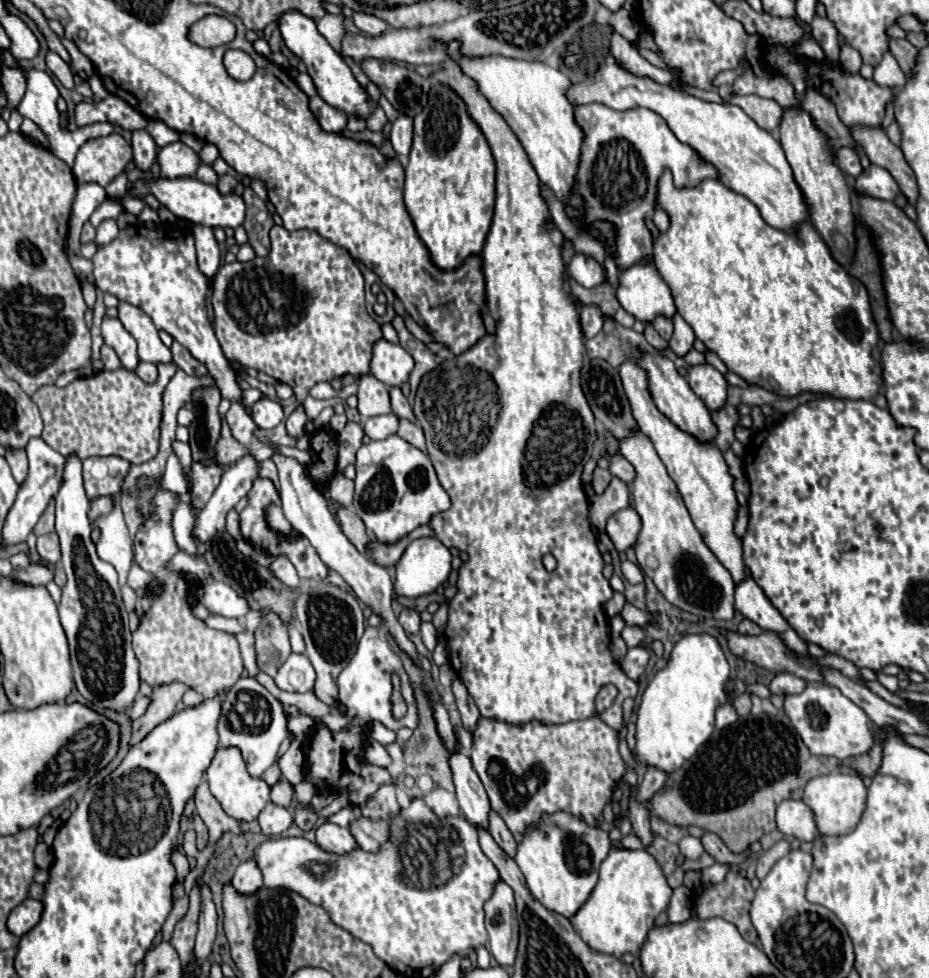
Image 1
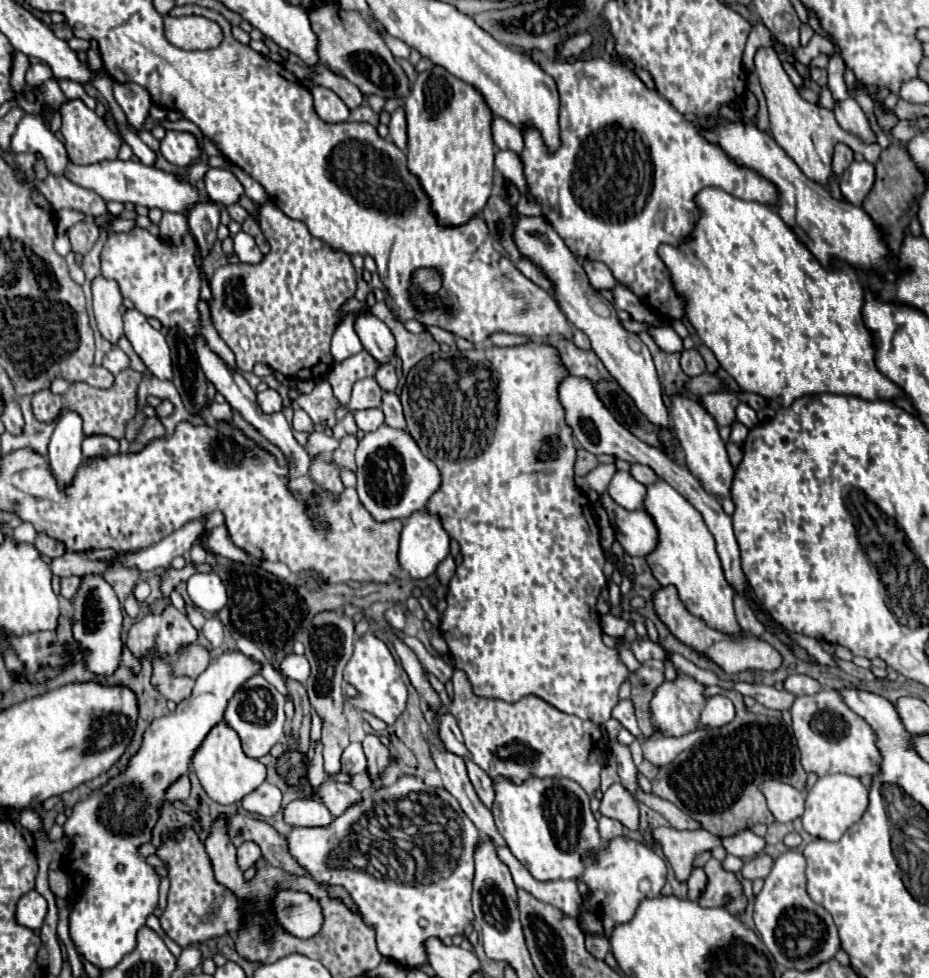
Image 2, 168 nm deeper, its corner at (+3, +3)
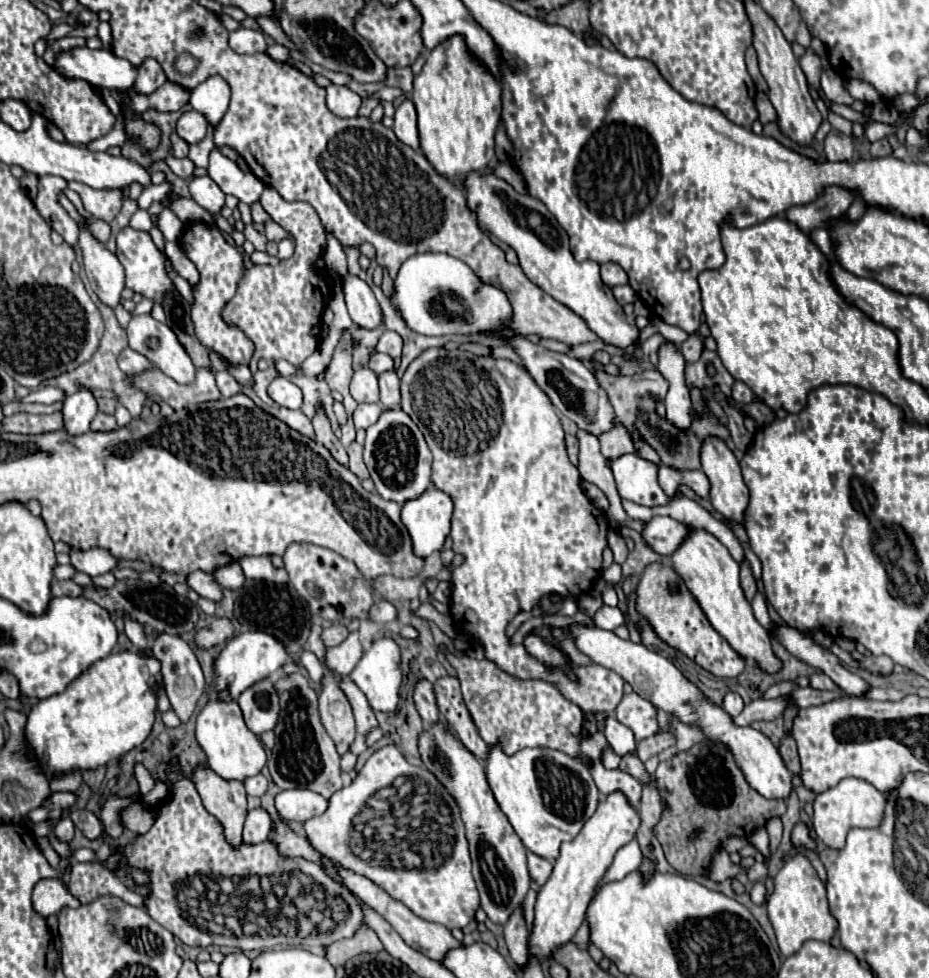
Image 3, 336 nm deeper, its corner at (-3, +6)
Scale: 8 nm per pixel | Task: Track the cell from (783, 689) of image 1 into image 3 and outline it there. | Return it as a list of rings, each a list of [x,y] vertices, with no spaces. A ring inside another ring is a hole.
[[[814,672],[814,674],[810,676],[810,686],[816,688],[816,690],[836,690],[836,688],[838,688],[838,686],[836,686],[826,674],[822,674],[822,672]]]

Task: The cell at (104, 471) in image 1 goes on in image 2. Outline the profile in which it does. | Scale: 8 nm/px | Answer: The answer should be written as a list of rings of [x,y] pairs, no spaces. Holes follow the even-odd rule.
[[[92,435],[92,437],[86,437],[82,443],[84,461],[96,459],[96,457],[110,457],[110,455],[116,455],[118,451],[120,451],[118,441],[106,435]]]

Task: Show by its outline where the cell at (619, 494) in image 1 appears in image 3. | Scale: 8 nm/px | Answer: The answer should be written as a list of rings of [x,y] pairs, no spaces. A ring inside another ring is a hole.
[[[614,418],[614,430],[610,430],[610,434],[602,434],[600,448],[602,448],[604,458],[618,458],[618,456],[634,450],[632,438],[618,418]]]

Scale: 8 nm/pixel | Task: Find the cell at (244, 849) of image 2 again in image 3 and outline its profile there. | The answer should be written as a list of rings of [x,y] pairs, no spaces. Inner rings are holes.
[[[264,808],[248,810],[246,822],[244,822],[244,842],[248,844],[264,842],[270,836],[270,828],[272,828],[272,820]]]

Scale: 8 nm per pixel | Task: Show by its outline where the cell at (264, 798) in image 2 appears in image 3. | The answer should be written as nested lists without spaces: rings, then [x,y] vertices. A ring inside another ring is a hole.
[[[256,774],[254,778],[246,778],[244,786],[246,786],[246,792],[248,792],[250,796],[262,796],[262,794],[266,792],[268,780],[266,780],[262,774]]]

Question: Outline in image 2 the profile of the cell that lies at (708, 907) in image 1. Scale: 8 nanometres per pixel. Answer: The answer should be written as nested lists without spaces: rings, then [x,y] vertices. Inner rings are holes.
[[[710,859],[704,865],[708,875],[708,887],[698,899],[702,907],[724,907],[732,915],[742,915],[748,907],[748,897],[744,895],[744,887],[738,877],[720,867],[718,859]]]

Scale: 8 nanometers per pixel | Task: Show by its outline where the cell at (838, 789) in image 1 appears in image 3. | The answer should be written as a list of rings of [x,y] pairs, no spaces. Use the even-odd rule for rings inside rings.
[[[844,778],[838,786],[820,792],[814,800],[814,820],[812,828],[818,840],[828,848],[842,848],[846,844],[846,834],[852,828],[874,828],[882,824],[886,800],[872,784],[860,778]]]

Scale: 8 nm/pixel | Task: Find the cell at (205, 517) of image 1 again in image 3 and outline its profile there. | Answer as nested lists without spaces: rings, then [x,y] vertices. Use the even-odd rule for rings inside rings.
[[[92,548],[92,550],[72,550],[70,552],[72,566],[78,572],[86,572],[88,576],[100,576],[116,568],[118,558],[114,558],[110,552],[102,548]]]

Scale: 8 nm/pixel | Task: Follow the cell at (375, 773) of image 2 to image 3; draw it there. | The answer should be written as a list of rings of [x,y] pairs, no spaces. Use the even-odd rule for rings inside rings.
[[[348,676],[340,678],[340,686],[342,692],[346,694],[352,710],[354,710],[354,718],[356,718],[356,730],[358,734],[366,734],[370,728],[378,726],[378,720],[374,718],[374,712],[366,700],[366,696],[362,694],[362,690],[358,690],[358,686],[354,686],[354,682]]]

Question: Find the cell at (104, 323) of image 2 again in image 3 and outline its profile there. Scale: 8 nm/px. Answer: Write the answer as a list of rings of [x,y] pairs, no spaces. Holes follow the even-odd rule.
[[[88,218],[78,224],[78,232],[78,246],[82,250],[84,270],[90,286],[104,304],[114,308],[120,302],[120,292],[124,290],[124,266],[120,264],[116,254],[112,254],[90,234]]]

